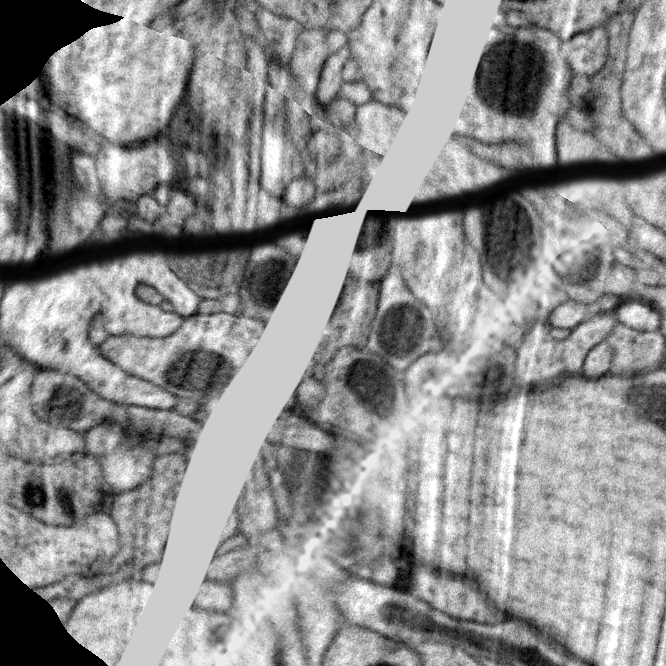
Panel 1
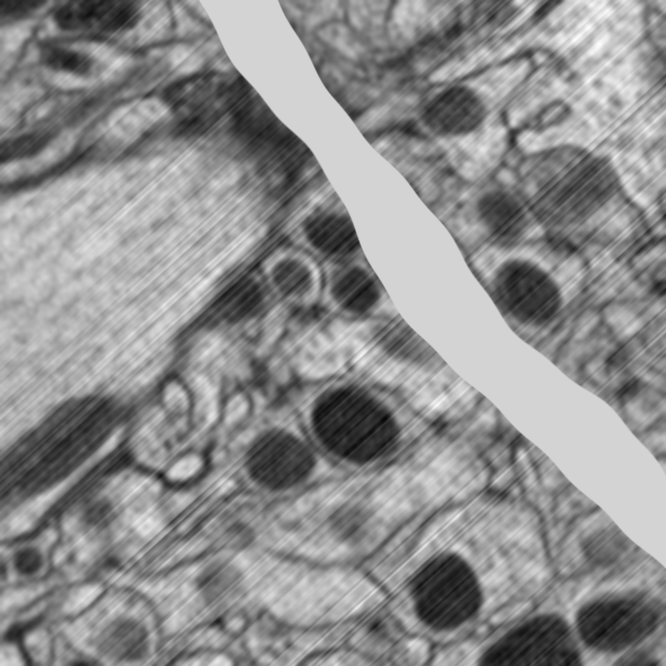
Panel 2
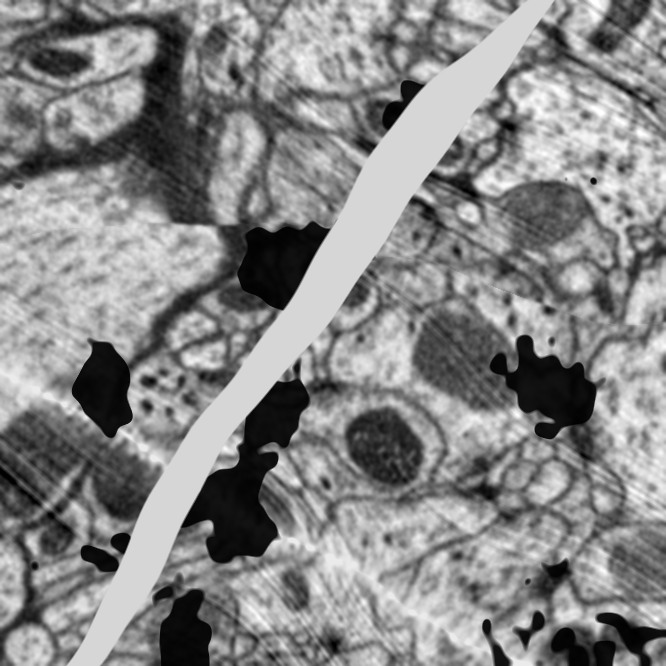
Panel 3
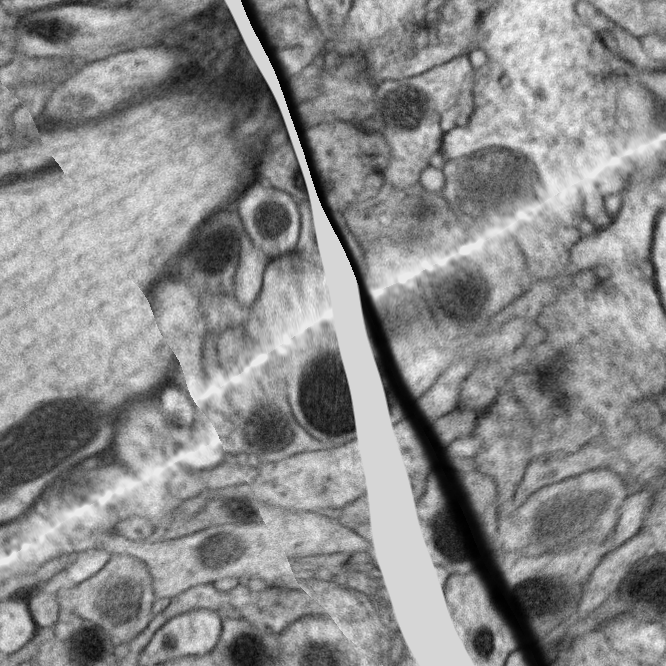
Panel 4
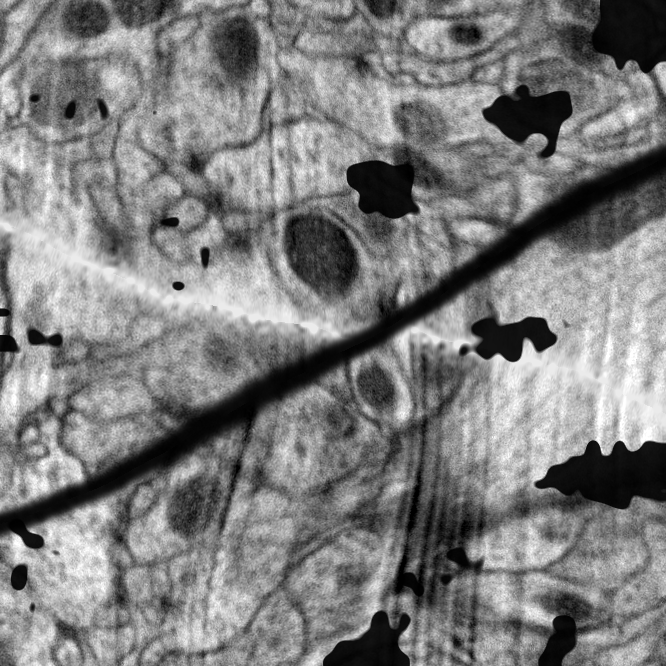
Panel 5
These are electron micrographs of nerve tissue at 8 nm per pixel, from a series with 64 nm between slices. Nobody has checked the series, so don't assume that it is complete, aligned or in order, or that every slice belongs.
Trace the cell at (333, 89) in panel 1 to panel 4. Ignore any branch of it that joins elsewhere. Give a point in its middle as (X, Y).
(502, 457)

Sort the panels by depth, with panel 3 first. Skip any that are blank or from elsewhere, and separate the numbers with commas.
3, 5, 4, 2, 1

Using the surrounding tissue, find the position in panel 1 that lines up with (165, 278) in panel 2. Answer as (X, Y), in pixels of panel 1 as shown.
(525, 453)

